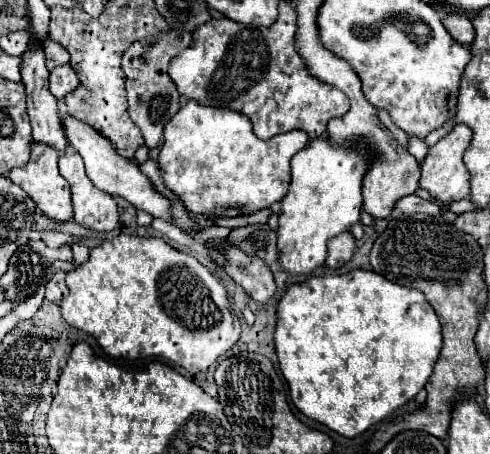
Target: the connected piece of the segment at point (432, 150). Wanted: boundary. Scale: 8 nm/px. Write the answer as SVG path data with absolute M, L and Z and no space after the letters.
M456 124L444 138L440 138L434 146L428 148L428 154L426 154L424 162L420 164L420 168L422 168L420 188L428 190L432 198L436 198L440 202L454 202L454 200L462 200L470 194L470 174L462 162L462 154L470 146L470 138L472 138L472 130L464 124Z

